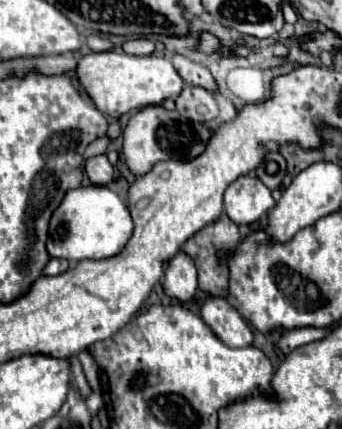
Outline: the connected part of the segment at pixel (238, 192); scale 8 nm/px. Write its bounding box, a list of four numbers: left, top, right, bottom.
[225,175,273,225]

